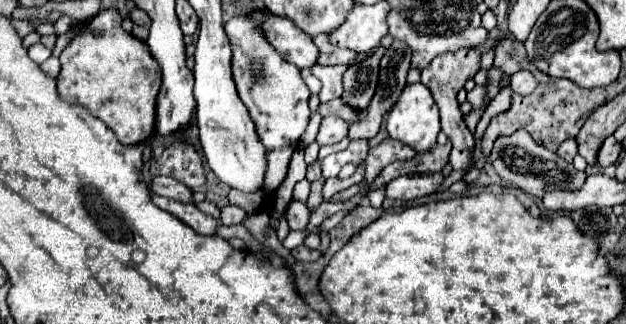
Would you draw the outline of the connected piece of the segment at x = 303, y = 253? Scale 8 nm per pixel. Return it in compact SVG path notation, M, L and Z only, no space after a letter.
M298 246L298 250L294 248L294 250L290 250L292 252L292 256L296 258L296 260L302 260L302 262L312 262L312 260L318 260L320 258L320 250L310 250L310 248L306 248L306 246Z

